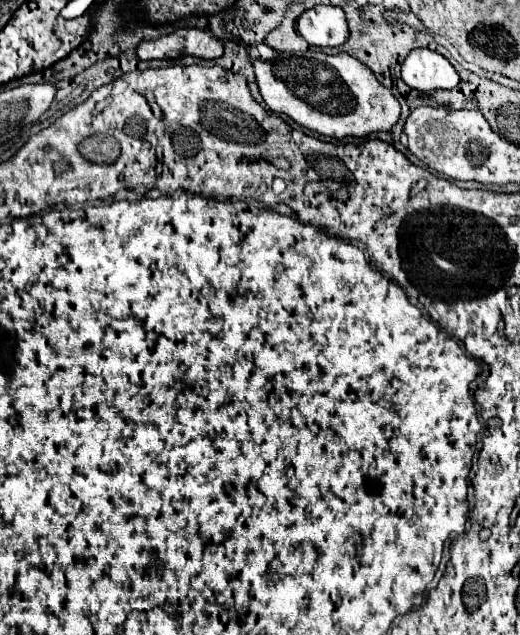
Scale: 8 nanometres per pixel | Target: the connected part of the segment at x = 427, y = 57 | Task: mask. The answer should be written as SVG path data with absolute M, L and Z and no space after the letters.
M431 49L411 51L401 67L401 77L411 89L423 93L435 89L453 89L459 83L459 75L451 63Z

